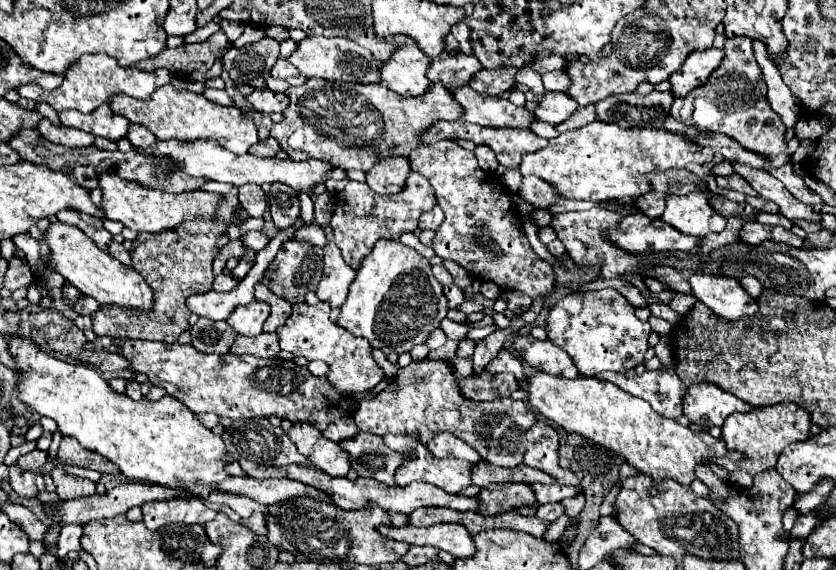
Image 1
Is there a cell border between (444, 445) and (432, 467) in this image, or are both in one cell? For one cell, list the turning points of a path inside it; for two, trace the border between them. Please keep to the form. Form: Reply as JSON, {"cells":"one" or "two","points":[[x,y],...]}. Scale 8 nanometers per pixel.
{"cells":"two","points":[[427,446],[428,450],[432,452],[432,454],[436,456],[436,458],[457,458],[460,460],[467,460],[467,463],[473,465]]}

